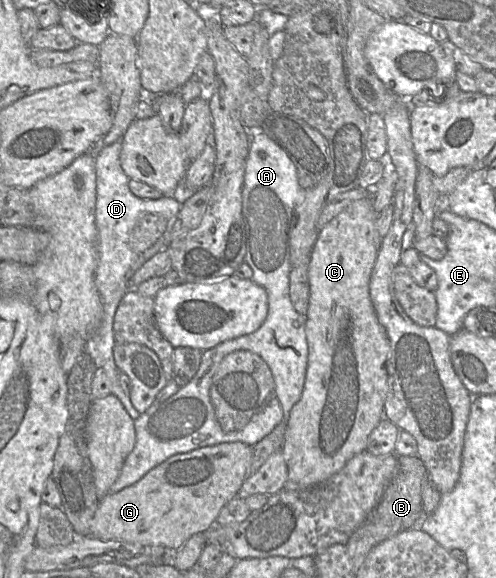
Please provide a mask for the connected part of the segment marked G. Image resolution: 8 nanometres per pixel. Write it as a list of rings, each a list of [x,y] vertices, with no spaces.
[[[242,442],[221,443],[188,453],[176,454],[148,471],[136,483],[99,500],[89,527],[88,536],[100,540],[116,540],[141,545],[144,548],[164,546],[178,550],[196,533],[204,533],[216,520],[220,510],[234,497],[247,478],[253,447]]]

